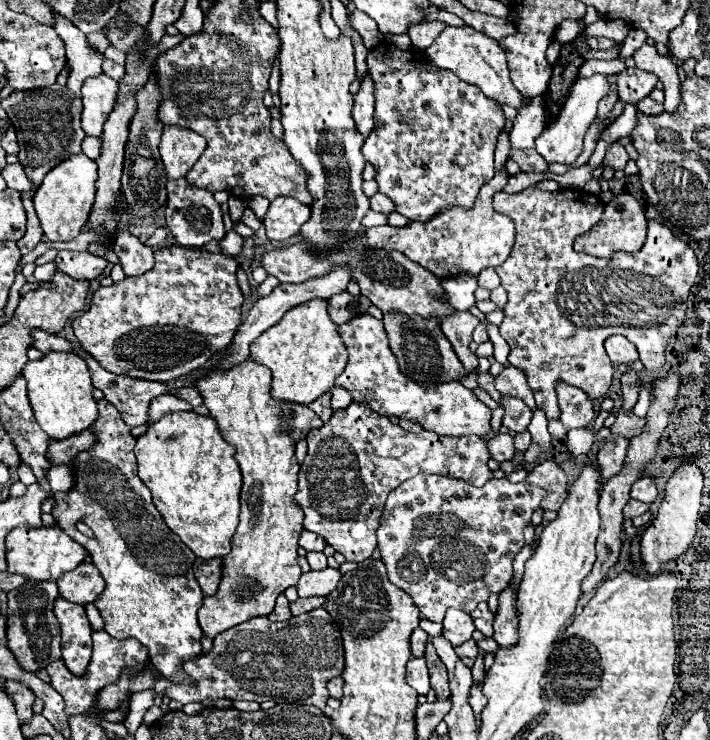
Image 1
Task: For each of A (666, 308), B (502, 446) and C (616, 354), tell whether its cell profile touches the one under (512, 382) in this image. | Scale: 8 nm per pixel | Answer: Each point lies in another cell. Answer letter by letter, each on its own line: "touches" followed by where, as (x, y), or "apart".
A: touches (526, 381)
B: apart
C: apart

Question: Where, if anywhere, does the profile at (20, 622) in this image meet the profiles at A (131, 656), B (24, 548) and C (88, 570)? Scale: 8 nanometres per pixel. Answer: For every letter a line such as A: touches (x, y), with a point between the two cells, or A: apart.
A: touches (52, 662)
B: touches (40, 580)
C: touches (57, 588)

